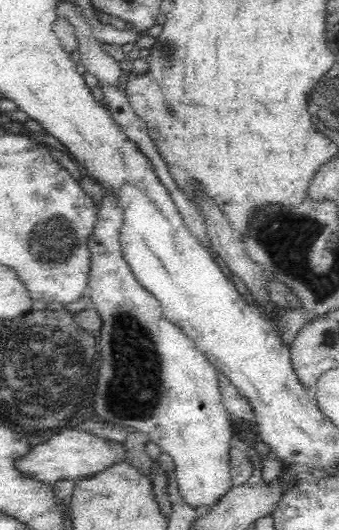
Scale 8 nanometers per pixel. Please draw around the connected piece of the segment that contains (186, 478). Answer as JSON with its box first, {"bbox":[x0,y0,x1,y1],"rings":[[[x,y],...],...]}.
{"bbox":[88,196,236,510],"rings":[[[105,196],[98,208],[96,223],[88,237],[88,250],[91,253],[88,276],[88,299],[101,317],[101,328],[96,332],[99,342],[99,368],[93,408],[95,414],[124,426],[129,431],[146,433],[149,441],[161,447],[174,465],[179,494],[183,500],[197,510],[199,507],[213,508],[233,488],[229,450],[236,440],[232,422],[223,405],[216,368],[195,346],[178,326],[163,316],[160,302],[134,277],[122,255],[119,244],[120,228],[124,216],[118,200]]]}

